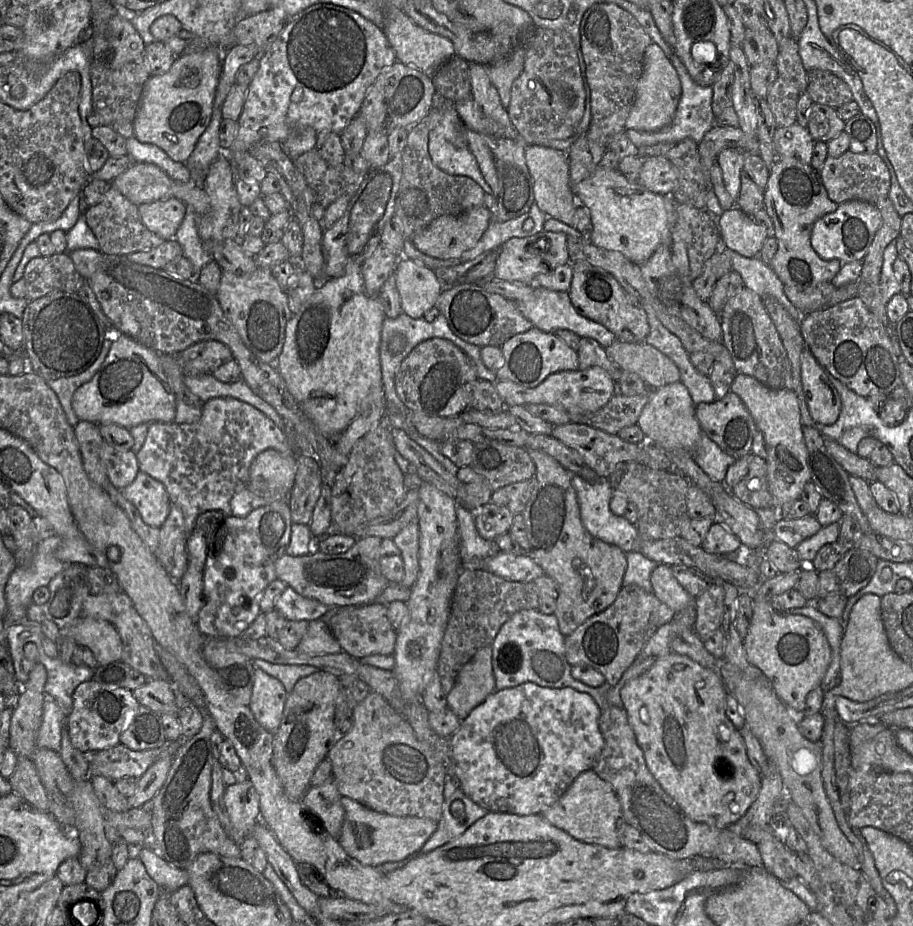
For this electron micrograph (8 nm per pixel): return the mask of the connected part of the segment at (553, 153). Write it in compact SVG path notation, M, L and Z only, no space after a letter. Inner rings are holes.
M538 145L525 147L525 160L532 177L534 203L547 217L570 226L575 212L575 197L570 187L570 171L567 152Z

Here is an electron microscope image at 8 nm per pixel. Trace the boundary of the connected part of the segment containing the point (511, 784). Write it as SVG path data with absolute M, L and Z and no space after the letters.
M526 682L512 688L495 690L462 720L460 728L449 738L449 748L453 763L452 773L458 783L458 787L462 789L467 797L489 812L502 812L515 815L540 814L561 797L580 773L591 770L595 765L604 747L604 738L599 730L600 714L601 710L590 695L579 692L571 687L550 688Z

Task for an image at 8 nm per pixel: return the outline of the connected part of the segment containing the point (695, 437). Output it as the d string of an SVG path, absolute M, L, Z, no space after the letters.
M680 381L650 389L649 401L638 419L637 426L643 431L646 440L664 451L683 449L693 452L699 446L701 437L695 407L688 389Z

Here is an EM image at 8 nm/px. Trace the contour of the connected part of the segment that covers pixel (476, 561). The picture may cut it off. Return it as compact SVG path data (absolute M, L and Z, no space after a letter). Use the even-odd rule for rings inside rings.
M457 505L461 570L483 569L484 561L498 551L494 541L486 540L478 533L474 513Z

